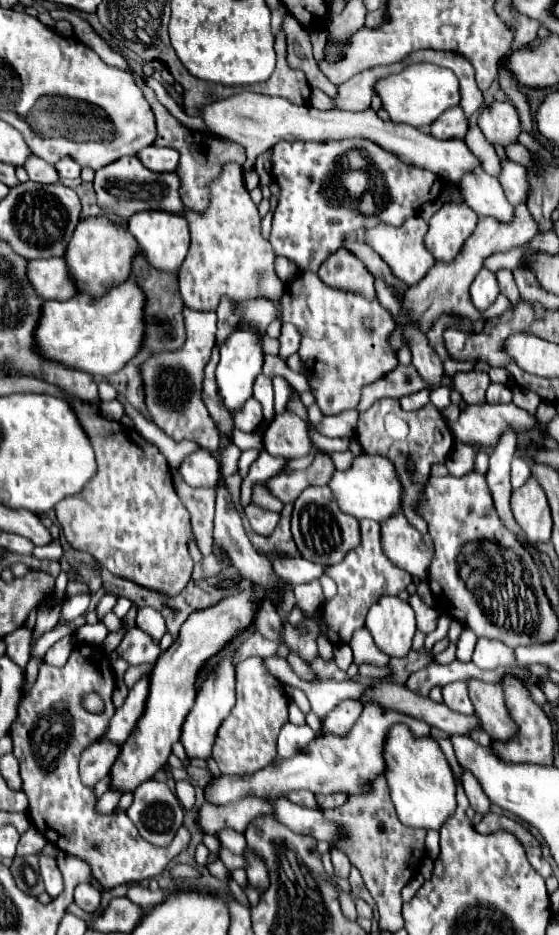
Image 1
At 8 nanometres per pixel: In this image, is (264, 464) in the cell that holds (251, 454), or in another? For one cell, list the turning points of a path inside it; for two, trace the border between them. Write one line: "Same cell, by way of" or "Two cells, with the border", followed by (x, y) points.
Two cells, with the border (242, 480), (249, 474), (250, 466), (259, 457), (260, 452)

